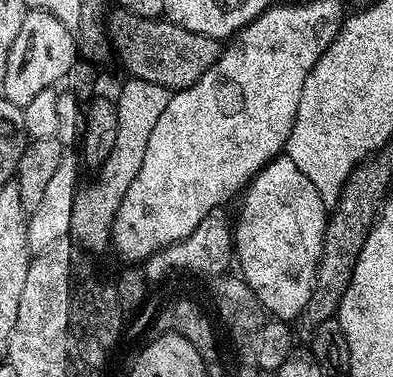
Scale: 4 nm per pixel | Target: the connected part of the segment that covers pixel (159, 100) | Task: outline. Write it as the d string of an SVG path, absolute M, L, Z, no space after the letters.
M127 79L123 90L119 93L119 130L117 143L98 170L99 178L91 186L80 188L73 203L73 219L70 236L84 250L107 249L111 240L111 224L117 215L117 207L121 207L121 199L125 199L125 191L129 191L129 183L137 179L137 171L141 171L141 159L145 159L145 147L149 143L149 131L161 119L161 111L169 107L172 90L161 87L157 83Z

